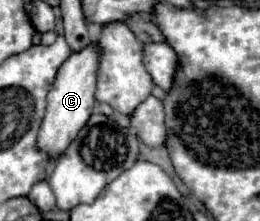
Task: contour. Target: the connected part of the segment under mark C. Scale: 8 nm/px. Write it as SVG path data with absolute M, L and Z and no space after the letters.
M92 44L76 54L70 54L70 58L60 66L58 76L52 84L52 90L48 92L48 106L46 106L46 116L44 122L38 130L36 138L36 148L44 150L48 158L58 158L70 142L78 136L78 132L86 126L88 118L92 116L92 108L96 104L94 100L94 90L96 90L96 68L98 68L98 58L100 52Z

